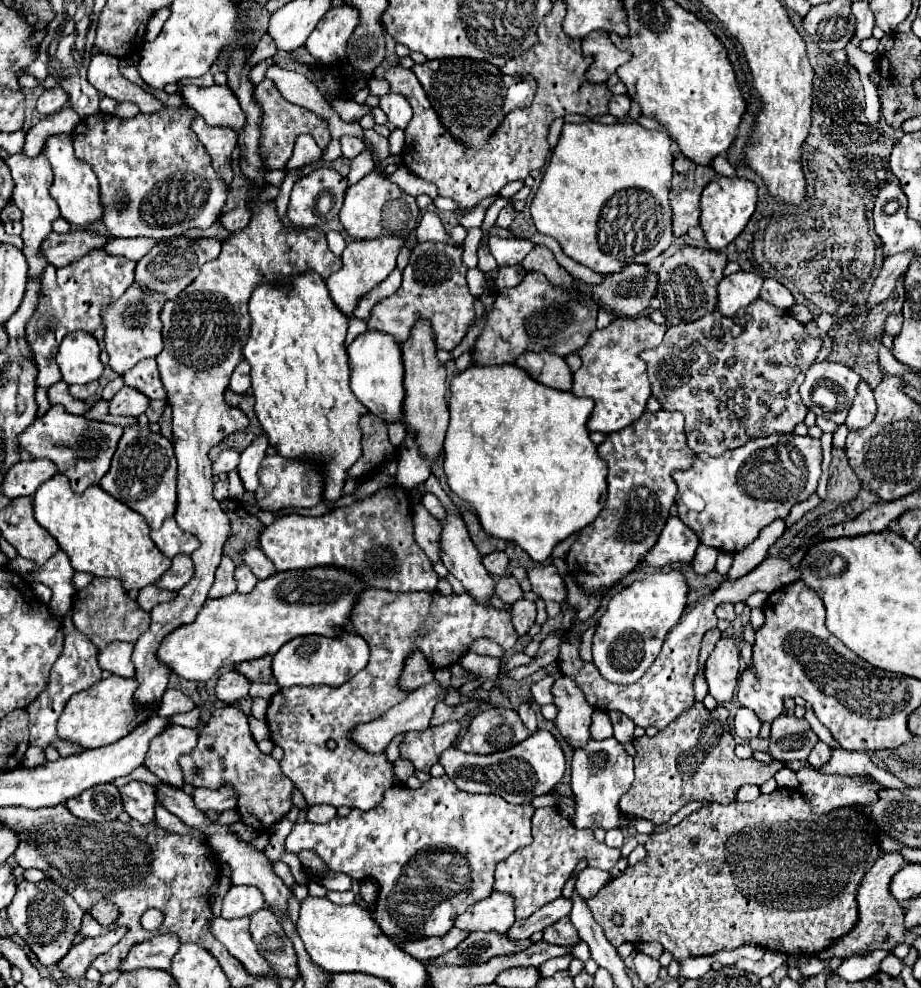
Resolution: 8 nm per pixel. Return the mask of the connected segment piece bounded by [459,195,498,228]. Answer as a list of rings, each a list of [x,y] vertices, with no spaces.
[[[497,195],[481,201],[473,210],[465,212],[461,218],[459,218],[459,224],[463,224],[465,228],[475,228],[475,226],[481,226],[481,222],[484,220],[486,209],[498,198]]]

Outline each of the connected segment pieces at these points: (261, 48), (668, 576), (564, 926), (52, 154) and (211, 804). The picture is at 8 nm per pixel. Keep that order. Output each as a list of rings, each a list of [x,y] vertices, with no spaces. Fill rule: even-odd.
[[[263,34],[263,38],[259,40],[255,52],[251,54],[251,64],[257,64],[257,62],[261,62],[263,58],[271,58],[271,56],[275,56],[275,54],[277,54],[277,50],[275,50],[275,46],[273,46],[273,42],[271,42],[271,36],[269,36],[269,34]]]
[[[679,570],[653,572],[621,592],[617,592],[599,618],[593,636],[593,664],[601,676],[615,684],[637,682],[661,652],[667,632],[679,622],[687,602],[685,576]],[[639,638],[643,640],[643,658],[639,658]]]
[[[565,916],[559,922],[547,926],[547,930],[543,930],[543,940],[547,944],[559,944],[559,946],[571,946],[573,948],[581,938],[579,938],[575,926]]]
[[[69,134],[51,136],[45,142],[45,156],[49,158],[53,174],[55,174],[55,180],[51,186],[51,196],[55,198],[57,206],[61,210],[61,216],[75,226],[87,226],[87,224],[99,222],[103,218],[103,206],[101,206],[101,198],[99,198],[99,182],[97,182],[97,176],[91,170],[91,166],[85,162],[79,162],[75,158],[73,138]]]
[[[221,786],[219,790],[195,788],[193,800],[195,800],[195,806],[203,812],[207,810],[225,812],[229,808],[235,808],[235,790],[231,790],[231,786]]]

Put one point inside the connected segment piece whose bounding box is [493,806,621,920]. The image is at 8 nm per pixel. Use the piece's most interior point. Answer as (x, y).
(534, 876)

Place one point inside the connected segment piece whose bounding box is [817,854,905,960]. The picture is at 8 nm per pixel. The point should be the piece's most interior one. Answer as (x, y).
(880, 925)

